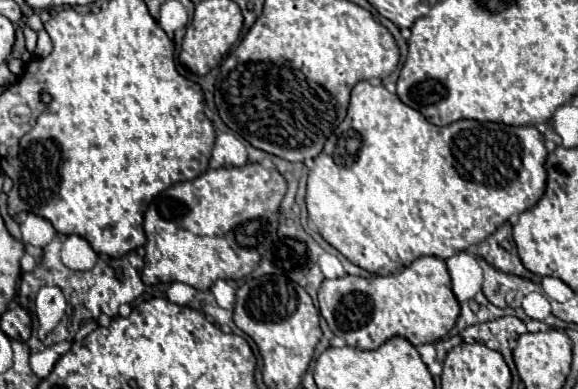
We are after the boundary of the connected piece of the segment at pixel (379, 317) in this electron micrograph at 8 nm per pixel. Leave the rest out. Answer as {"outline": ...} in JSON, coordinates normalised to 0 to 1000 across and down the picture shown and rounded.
{"outline":[[[725,661],[690,707],[645,707],[635,717],[618,707],[597,707],[587,717],[562,717],[552,738],[552,799],[562,815],[569,846],[580,861],[597,866],[600,887],[618,897],[652,897],[683,861],[708,871],[718,892],[732,882],[756,882],[787,835],[794,794],[794,774],[780,753],[780,707],[773,697],[770,671],[760,661]]]}

